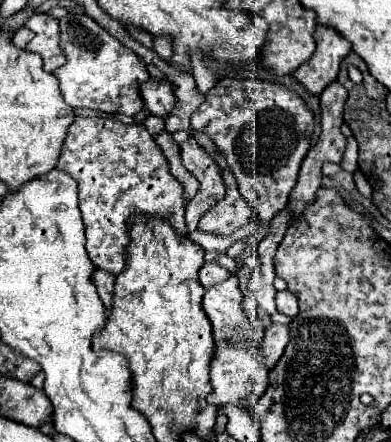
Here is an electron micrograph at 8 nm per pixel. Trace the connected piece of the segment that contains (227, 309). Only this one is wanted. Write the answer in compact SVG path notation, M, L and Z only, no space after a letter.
M231 276L229 280L209 288L203 296L203 308L213 324L213 340L215 350L211 358L211 386L213 392L209 394L209 404L217 410L223 410L225 404L235 404L247 412L251 412L249 402L263 396L269 380L267 370L263 364L261 354L261 340L263 340L263 326L257 320L251 320L243 310L243 292L239 288L239 280Z

